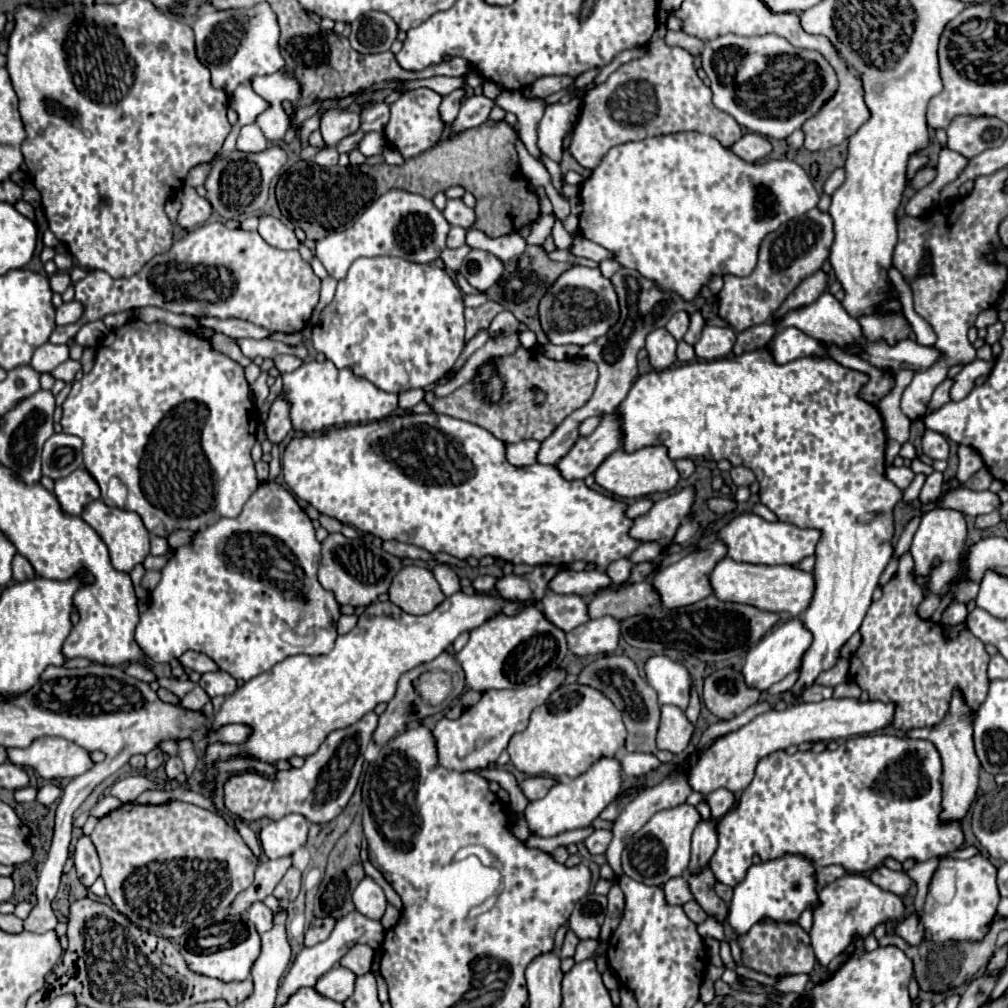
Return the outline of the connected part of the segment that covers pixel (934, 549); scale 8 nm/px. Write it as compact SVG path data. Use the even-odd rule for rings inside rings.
M936 508L928 514L922 516L920 526L914 534L910 554L914 558L914 574L918 578L924 578L924 592L926 594L936 594L938 598L944 598L952 594L952 604L968 604L977 597L979 583L964 574L966 570L966 556L968 556L968 544L966 544L966 520L964 514L956 510L942 510ZM934 562L940 562L934 566Z

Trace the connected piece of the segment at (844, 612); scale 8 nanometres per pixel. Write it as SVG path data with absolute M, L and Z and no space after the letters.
M756 350L756 352L748 352L742 356L728 356L728 358L720 358L720 360L710 360L710 362L690 362L690 364L680 364L662 372L648 372L638 376L638 380L632 384L628 396L614 408L614 412L618 414L618 422L620 422L620 446L624 452L636 452L640 448L646 446L666 446L670 448L670 458L672 460L680 460L680 458L690 458L690 460L730 460L732 466L748 466L752 468L752 472L756 474L758 482L760 482L760 502L764 506L768 506L778 520L782 522L790 522L796 524L800 528L820 528L822 530L822 538L820 544L816 548L816 570L814 570L814 580L816 580L816 590L812 596L810 606L806 608L806 612L802 614L802 624L806 630L810 630L812 634L812 644L810 648L804 652L802 656L802 664L798 668L798 680L794 684L794 688L790 690L796 698L808 690L810 686L814 686L816 678L834 668L836 662L840 660L840 650L842 646L850 640L850 636L854 632L858 632L870 604L872 604L872 594L878 586L880 574L884 572L886 564L892 558L892 546L890 546L890 538L894 534L894 526L892 526L892 510L898 504L898 500L902 498L902 490L898 490L892 482L888 482L884 478L884 450L886 450L886 436L884 436L884 422L880 418L880 412L870 406L868 402L860 400L856 396L856 392L860 390L860 386L864 386L868 382L868 376L862 372L854 372L848 368L842 368L836 360L816 360L816 358L804 358L804 360L792 360L788 364L776 364L772 360L772 356L764 356L764 350Z

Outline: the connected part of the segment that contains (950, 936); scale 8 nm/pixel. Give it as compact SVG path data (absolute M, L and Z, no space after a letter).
M982 854L970 860L956 860L956 858L942 858L940 866L956 870L956 896L950 904L938 904L932 896L928 896L924 906L924 928L928 938L936 942L946 940L980 940L996 914L996 906L1000 900L996 888L996 868L994 864L984 858Z

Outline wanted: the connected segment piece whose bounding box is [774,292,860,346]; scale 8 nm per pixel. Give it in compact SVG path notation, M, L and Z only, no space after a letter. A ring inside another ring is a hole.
M824 292L816 302L808 306L788 310L774 322L774 326L794 326L816 340L838 346L860 340L860 324L856 324L856 318L852 318L830 292Z

